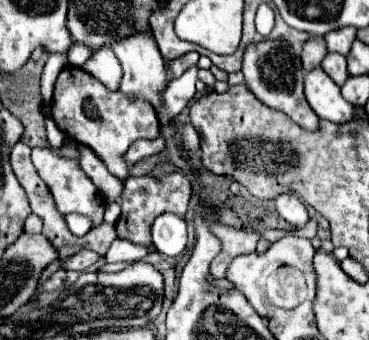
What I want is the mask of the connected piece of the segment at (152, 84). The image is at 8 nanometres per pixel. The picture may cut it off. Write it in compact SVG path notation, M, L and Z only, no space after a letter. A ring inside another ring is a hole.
M135 34L123 42L111 44L111 48L123 66L123 78L119 84L119 92L133 96L133 98L141 98L159 112L163 108L163 90L167 88L169 76L167 76L163 56L159 54L159 48L157 48L153 36L151 34Z

